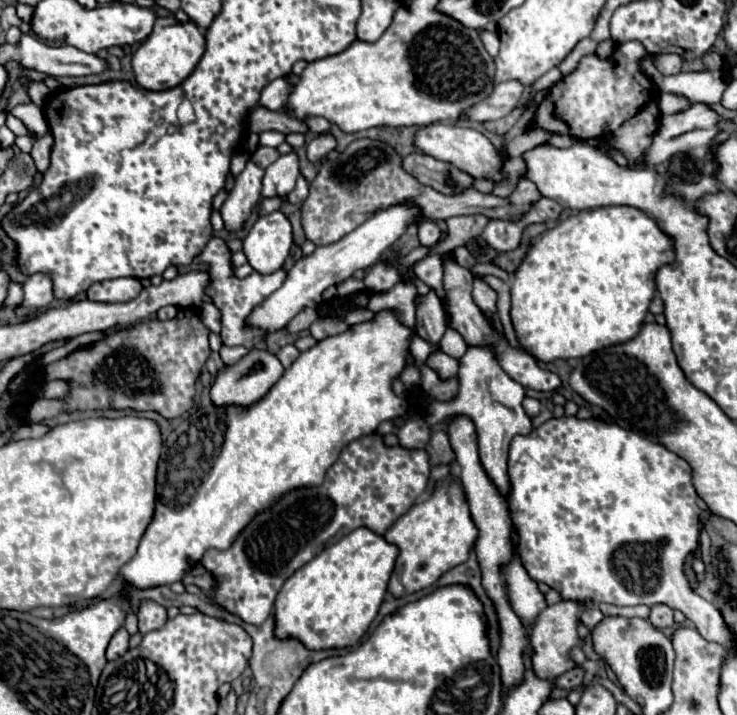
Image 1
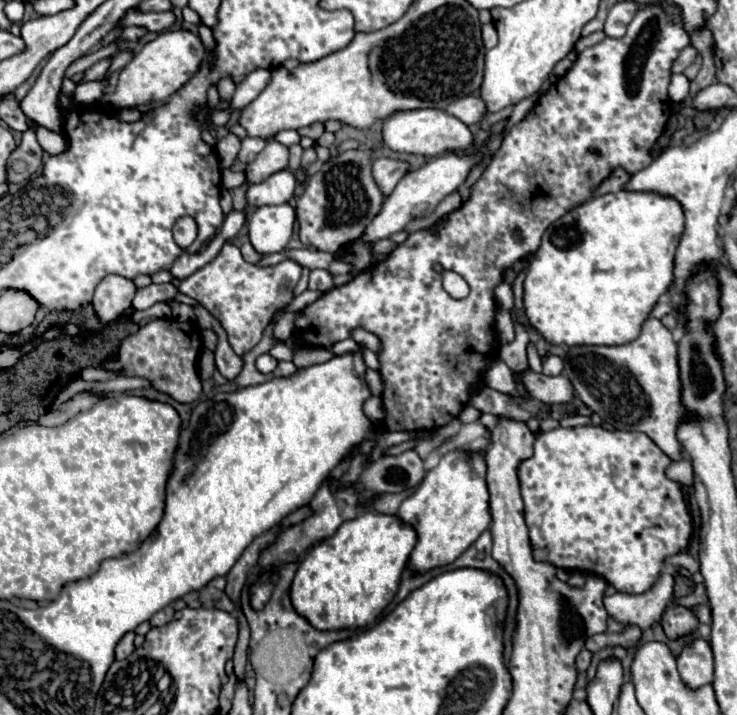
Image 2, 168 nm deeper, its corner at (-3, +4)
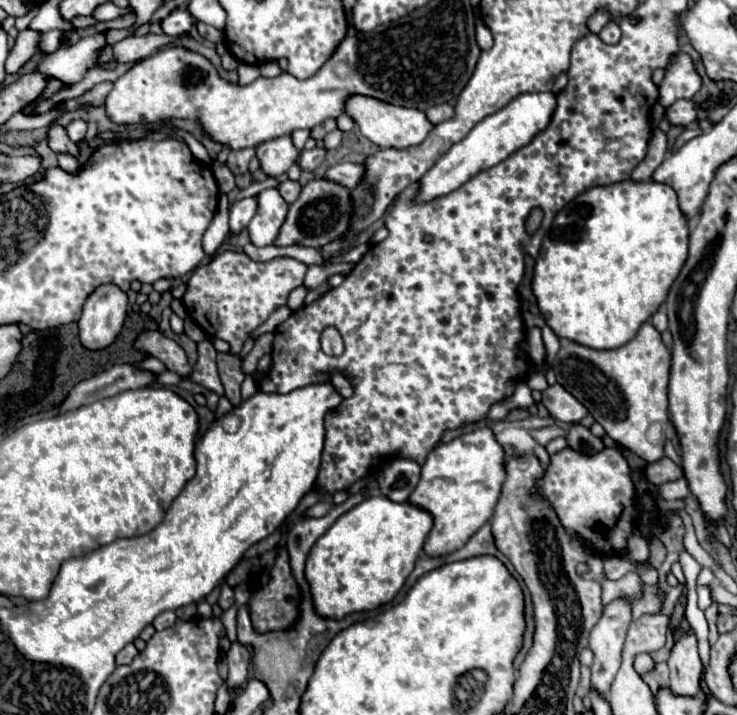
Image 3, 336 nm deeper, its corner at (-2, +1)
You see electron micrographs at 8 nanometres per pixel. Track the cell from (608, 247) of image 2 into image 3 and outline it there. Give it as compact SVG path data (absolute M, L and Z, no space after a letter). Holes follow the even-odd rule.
M627 179L611 187L593 187L577 195L557 213L535 261L531 289L541 317L557 337L571 339L591 349L617 349L629 343L639 327L667 299L667 291L687 259L687 241L687 219L669 185Z

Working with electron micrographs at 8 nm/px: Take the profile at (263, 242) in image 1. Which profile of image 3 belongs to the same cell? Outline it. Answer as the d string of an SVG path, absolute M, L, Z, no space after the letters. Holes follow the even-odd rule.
M277 189L261 191L257 195L257 201L259 201L259 209L249 223L251 243L257 247L273 245L279 235L279 229L287 217L289 205L283 201L283 197L279 195Z

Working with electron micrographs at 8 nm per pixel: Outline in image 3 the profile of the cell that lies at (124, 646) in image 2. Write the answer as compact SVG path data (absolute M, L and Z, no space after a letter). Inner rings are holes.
M133 643L125 645L125 647L123 647L123 649L117 653L117 665L127 665L127 663L131 663L135 655L137 655L135 645L133 645Z

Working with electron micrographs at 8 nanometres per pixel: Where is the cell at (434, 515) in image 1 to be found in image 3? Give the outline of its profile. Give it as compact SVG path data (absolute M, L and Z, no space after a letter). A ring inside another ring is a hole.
M489 427L465 433L451 443L437 445L423 463L421 481L409 497L409 503L433 517L433 529L425 539L423 551L429 557L443 557L467 543L483 523L489 521L505 481L505 453L493 439Z

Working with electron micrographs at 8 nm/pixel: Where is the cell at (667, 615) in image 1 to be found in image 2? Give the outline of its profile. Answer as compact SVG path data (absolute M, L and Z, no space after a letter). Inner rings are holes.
M668 606L662 614L660 624L662 624L662 628L670 640L678 640L682 636L692 634L698 628L698 616L690 608Z

